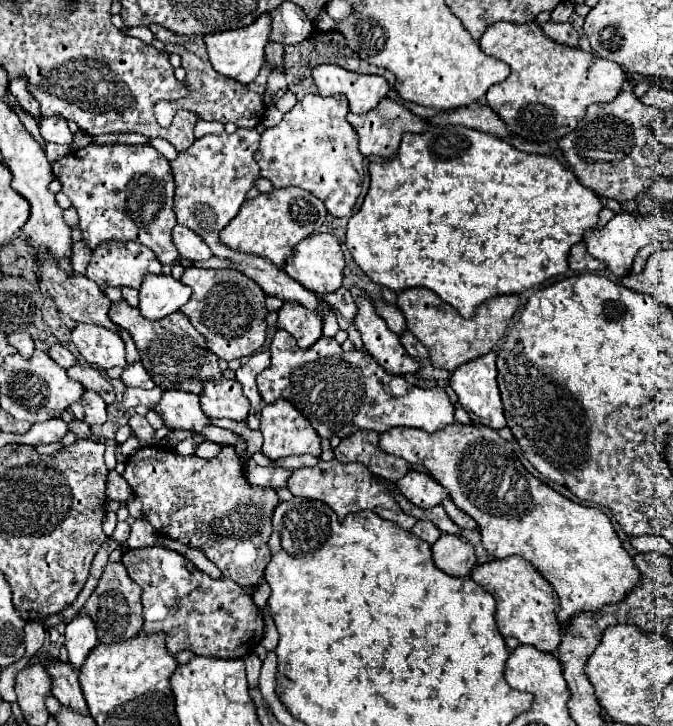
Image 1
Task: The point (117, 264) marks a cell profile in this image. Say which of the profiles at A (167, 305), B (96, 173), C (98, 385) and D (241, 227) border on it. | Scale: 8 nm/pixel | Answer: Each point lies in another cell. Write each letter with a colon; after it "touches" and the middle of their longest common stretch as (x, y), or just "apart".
A: touches (146, 275)
B: touches (134, 242)
C: apart
D: apart

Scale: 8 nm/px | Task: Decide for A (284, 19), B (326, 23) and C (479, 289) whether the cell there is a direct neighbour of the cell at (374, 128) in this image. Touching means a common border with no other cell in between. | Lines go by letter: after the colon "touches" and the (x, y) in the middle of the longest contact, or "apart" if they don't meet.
A: apart
B: apart
C: touches (410, 132)

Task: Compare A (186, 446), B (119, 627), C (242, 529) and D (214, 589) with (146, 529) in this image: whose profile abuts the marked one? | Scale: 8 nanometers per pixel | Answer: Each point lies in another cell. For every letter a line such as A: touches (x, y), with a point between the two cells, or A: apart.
A: apart
B: apart
C: touches (151, 525)
D: touches (140, 547)

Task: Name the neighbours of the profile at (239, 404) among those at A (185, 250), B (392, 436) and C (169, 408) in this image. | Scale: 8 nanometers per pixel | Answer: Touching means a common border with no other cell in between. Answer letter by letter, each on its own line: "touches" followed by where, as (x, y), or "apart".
A: apart
B: apart
C: touches (201, 407)

